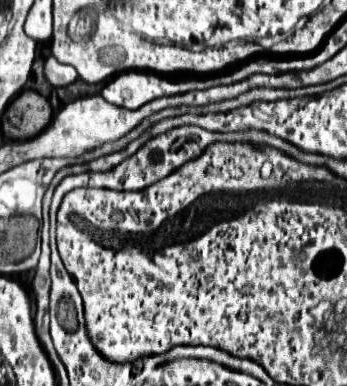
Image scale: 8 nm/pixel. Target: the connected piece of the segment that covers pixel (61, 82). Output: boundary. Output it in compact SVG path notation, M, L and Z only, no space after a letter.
M49 56L45 62L45 76L51 86L69 86L71 82L77 80L77 70L73 66L57 62L55 56Z

